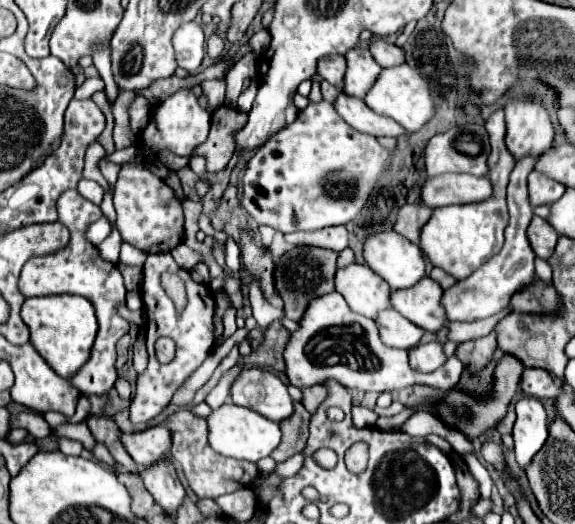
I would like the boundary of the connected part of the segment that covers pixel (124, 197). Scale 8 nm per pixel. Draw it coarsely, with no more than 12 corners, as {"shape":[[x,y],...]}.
{"shape":[[142,161],[122,163],[116,229],[144,253],[184,237],[174,191]]}

